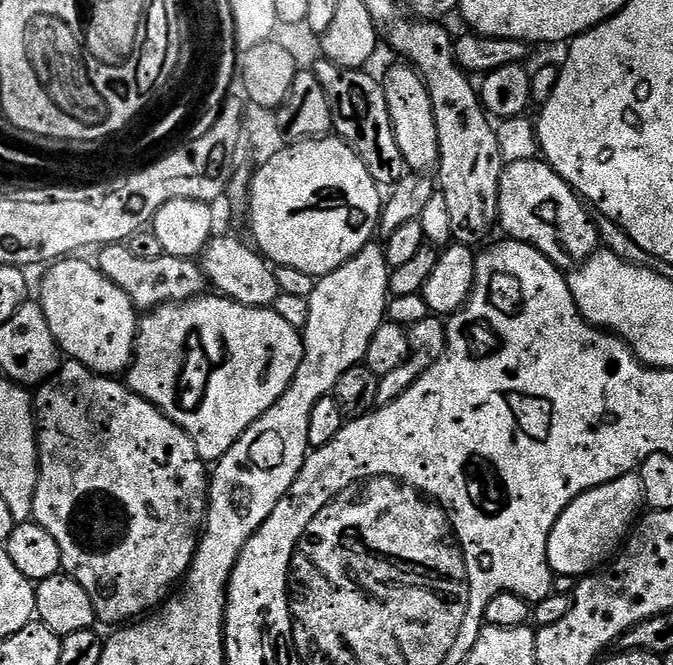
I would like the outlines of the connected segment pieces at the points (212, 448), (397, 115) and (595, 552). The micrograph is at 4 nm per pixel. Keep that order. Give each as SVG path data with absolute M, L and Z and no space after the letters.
M213 295L197 296L196 299L185 300L182 304L163 304L161 308L154 308L151 312L143 313L139 317L136 330L136 351L132 354L132 365L126 373L128 389L141 396L146 402L153 404L166 418L173 420L192 439L198 454L205 462L221 460L230 450L230 446L234 446L234 442L242 438L244 431L258 418L262 418L262 414L266 414L266 410L270 410L270 406L274 406L274 402L278 402L282 394L286 394L286 390L292 384L294 374L298 374L298 366L302 362L304 353L304 338L301 329L290 326L284 319L278 318L278 314L271 307L251 308L250 305L242 305L223 295Z
M400 62L397 68L389 70L388 77L383 77L382 83L386 94L386 106L390 106L390 122L394 126L394 138L398 138L398 150L402 150L405 165L413 173L431 173L440 163L438 126L434 122L434 110L430 106L430 94L426 90L424 79L417 74L415 68Z
M639 474L620 476L614 482L598 486L570 502L558 522L554 522L554 530L550 530L548 561L553 573L577 578L595 573L621 547L641 515L640 508L644 507L644 491Z

